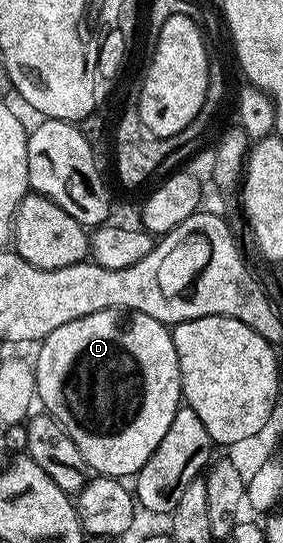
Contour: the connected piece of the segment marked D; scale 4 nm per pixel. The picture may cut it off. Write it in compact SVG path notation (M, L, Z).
M102 310L61 324L38 343L37 350L39 355L33 358L33 365L38 401L69 432L88 467L105 478L127 480L138 474L145 460L157 452L165 432L169 432L183 396L177 348L173 348L170 329L136 310Z

